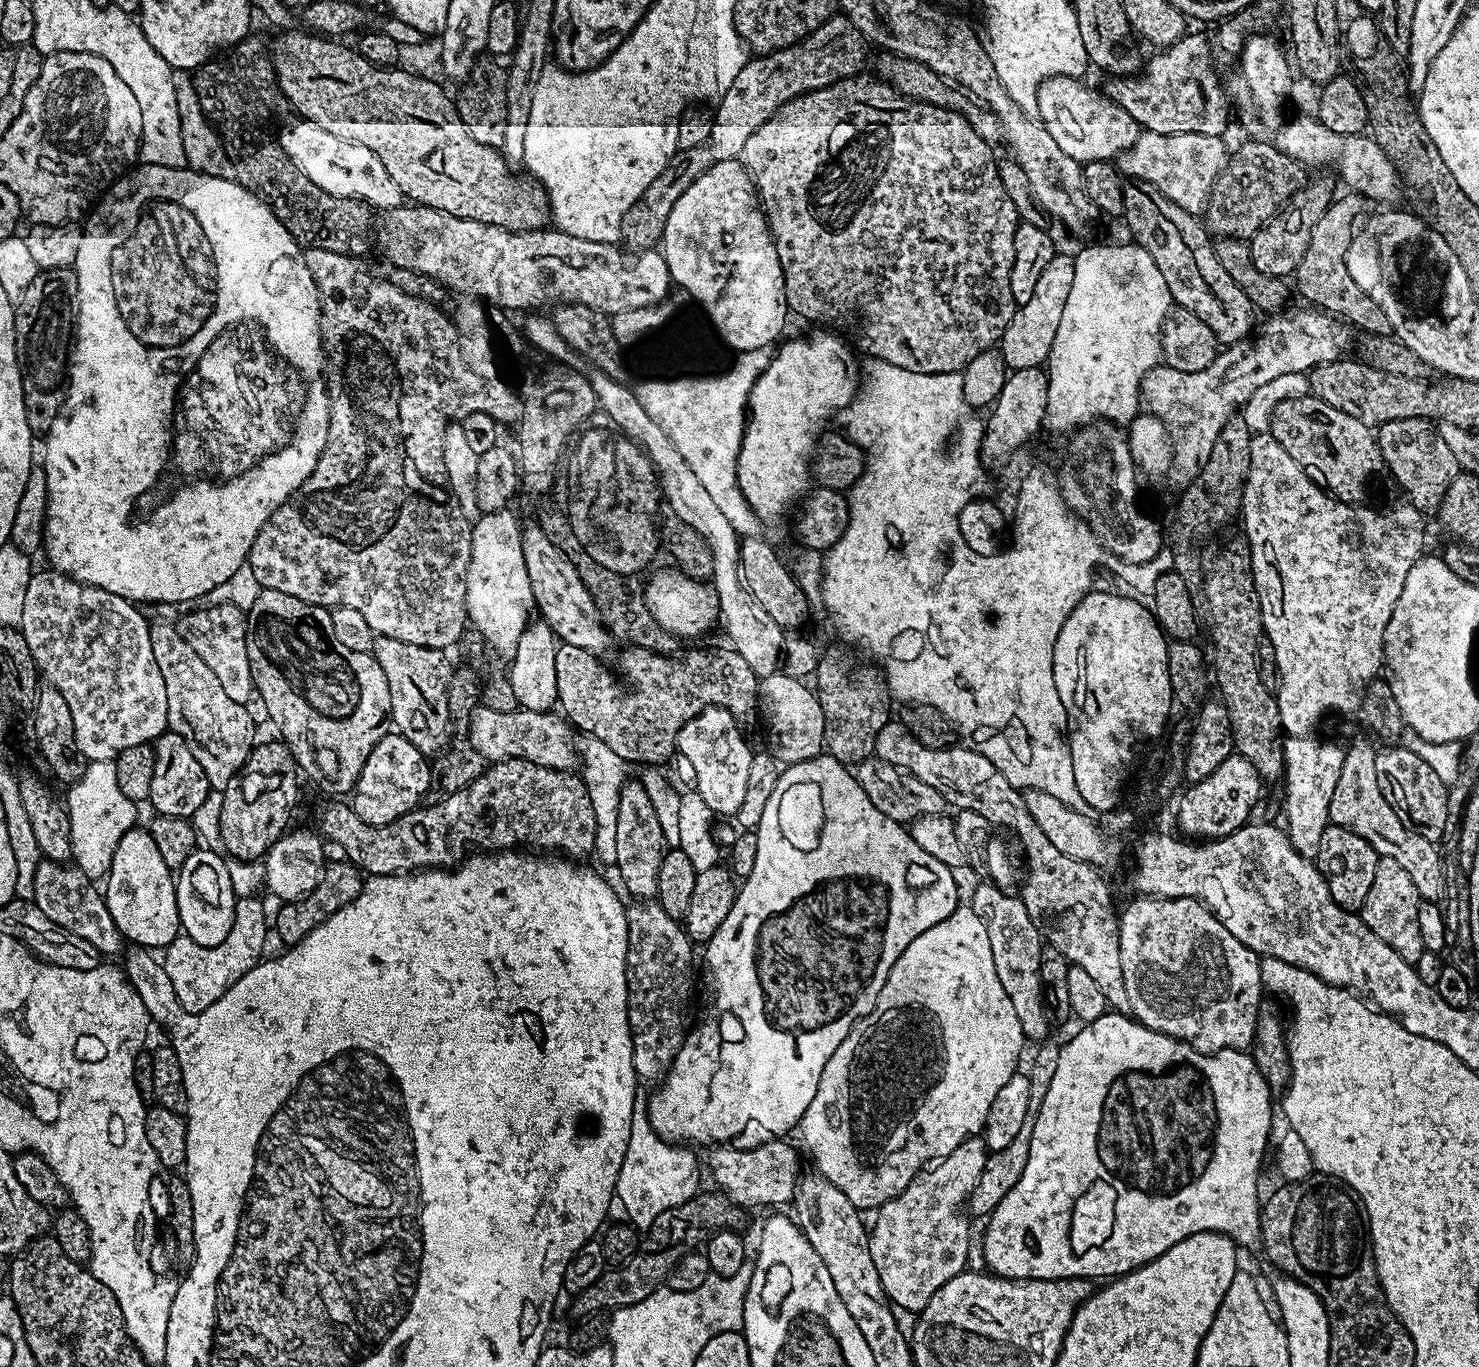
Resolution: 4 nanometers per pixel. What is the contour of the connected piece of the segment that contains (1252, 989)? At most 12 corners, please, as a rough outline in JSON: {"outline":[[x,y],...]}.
{"outline":[[1199,900],[1119,913],[1131,1015],[1200,1052],[1256,1038],[1261,957]]}

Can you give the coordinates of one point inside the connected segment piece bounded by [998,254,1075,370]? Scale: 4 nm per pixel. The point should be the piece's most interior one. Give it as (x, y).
(1026, 343)

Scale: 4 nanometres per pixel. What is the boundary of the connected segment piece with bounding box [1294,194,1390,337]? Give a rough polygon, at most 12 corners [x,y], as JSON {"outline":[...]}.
{"outline":[[1361,197],[1337,199],[1314,228],[1294,281],[1309,305],[1364,334],[1386,314],[1350,278],[1348,227]]}

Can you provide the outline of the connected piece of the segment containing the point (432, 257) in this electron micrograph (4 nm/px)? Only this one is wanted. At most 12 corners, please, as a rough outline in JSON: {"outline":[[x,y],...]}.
{"outline":[[423,206],[374,228],[387,263],[501,310],[611,318],[665,303],[660,250],[511,232]]}

